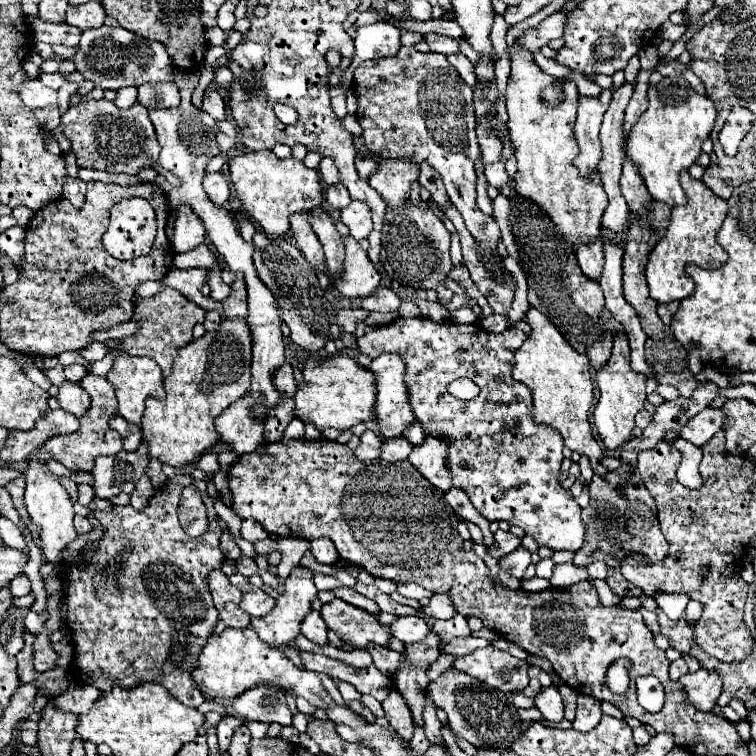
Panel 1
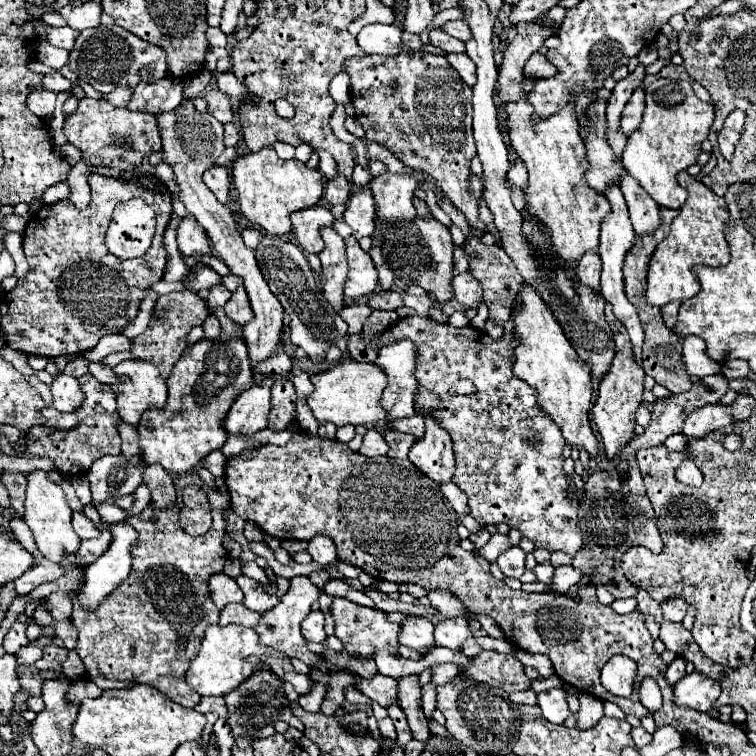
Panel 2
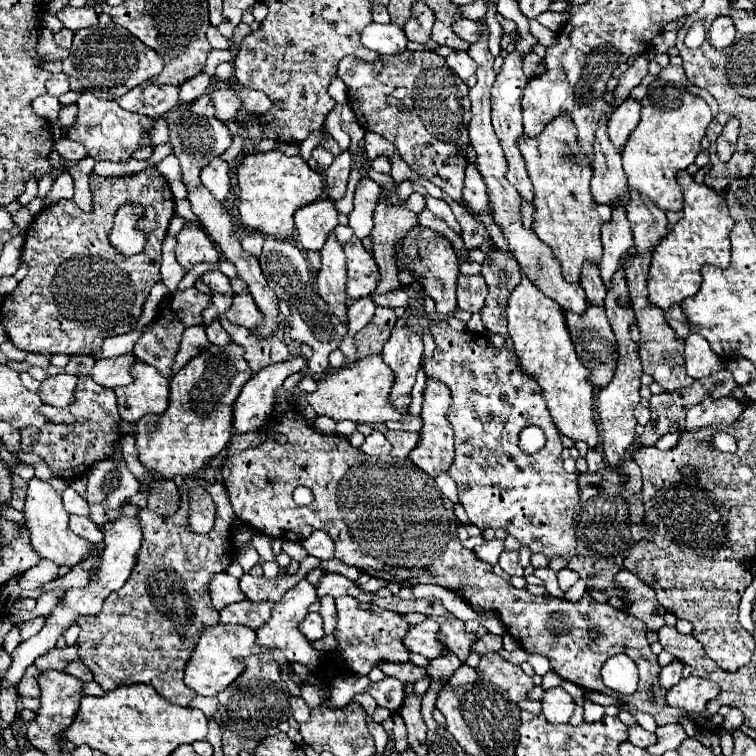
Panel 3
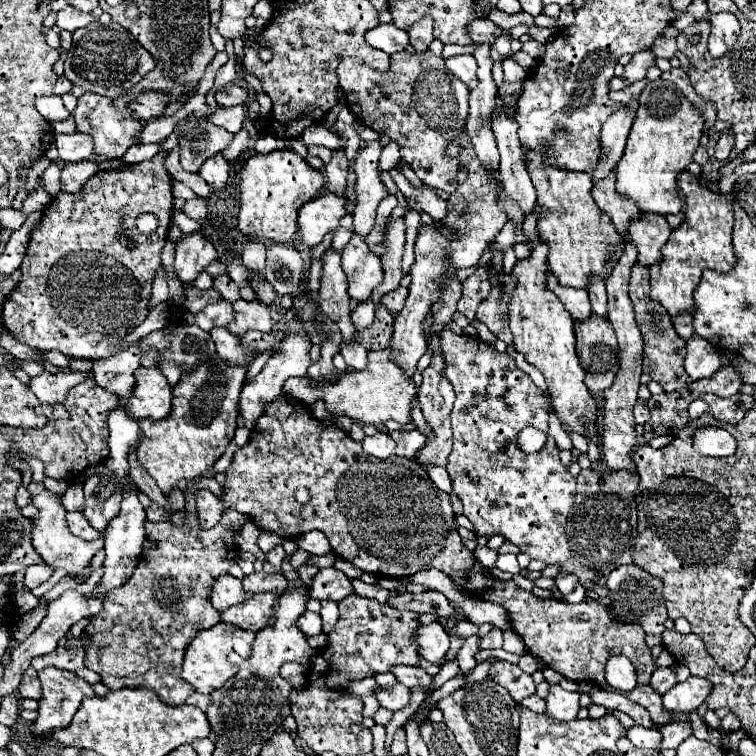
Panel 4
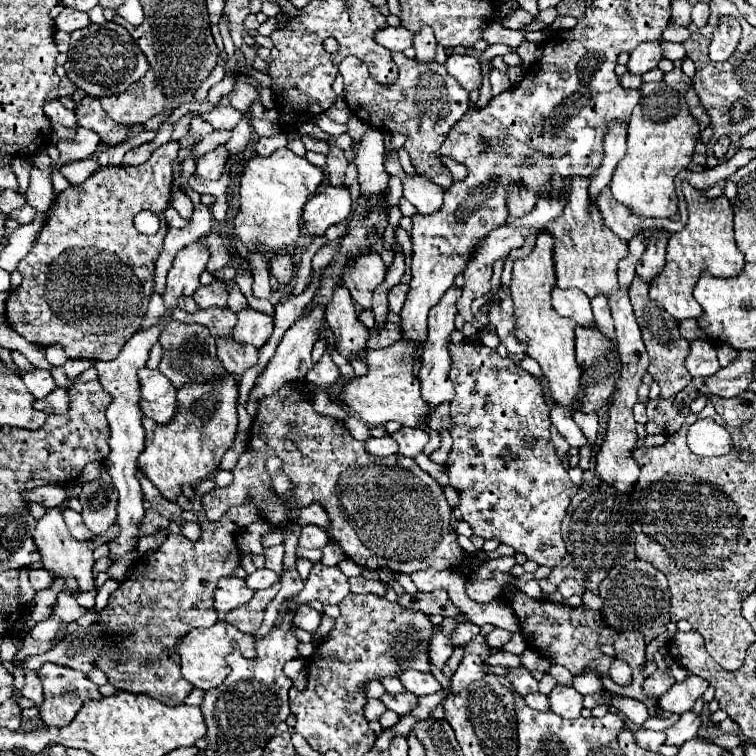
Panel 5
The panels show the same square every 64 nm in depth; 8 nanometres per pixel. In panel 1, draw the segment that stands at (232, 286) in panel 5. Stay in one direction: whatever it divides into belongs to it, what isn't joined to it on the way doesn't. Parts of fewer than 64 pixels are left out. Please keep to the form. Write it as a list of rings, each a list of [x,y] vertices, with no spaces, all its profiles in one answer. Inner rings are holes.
[[[192,268],[192,270],[170,270],[170,274],[166,274],[162,278],[162,282],[166,286],[176,288],[178,292],[182,292],[184,296],[190,296],[190,300],[198,302],[204,310],[218,310],[222,308],[218,302],[214,302],[210,296],[202,296],[200,288],[208,282],[208,270],[204,268]]]

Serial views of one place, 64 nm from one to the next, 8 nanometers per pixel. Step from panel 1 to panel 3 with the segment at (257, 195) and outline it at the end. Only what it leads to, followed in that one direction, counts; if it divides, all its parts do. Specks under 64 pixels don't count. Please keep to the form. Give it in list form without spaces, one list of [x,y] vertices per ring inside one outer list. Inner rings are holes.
[[[280,150],[250,154],[236,170],[240,186],[240,220],[246,230],[288,240],[294,232],[294,212],[320,198],[324,178],[312,170],[300,156],[286,156]]]

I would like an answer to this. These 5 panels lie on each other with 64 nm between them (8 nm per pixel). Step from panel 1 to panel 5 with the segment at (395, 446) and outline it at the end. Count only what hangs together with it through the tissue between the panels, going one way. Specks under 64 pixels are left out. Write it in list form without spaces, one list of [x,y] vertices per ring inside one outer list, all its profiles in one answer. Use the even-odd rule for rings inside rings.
[[[400,428],[392,436],[400,446],[398,452],[402,456],[410,456],[410,458],[418,456],[424,450],[424,446],[430,442],[430,434],[420,428]]]

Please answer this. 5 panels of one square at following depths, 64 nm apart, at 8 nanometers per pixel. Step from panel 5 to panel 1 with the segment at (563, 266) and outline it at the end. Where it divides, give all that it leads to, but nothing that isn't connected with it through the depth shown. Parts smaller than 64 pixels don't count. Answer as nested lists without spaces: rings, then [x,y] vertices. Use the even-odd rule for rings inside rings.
[[[520,50],[512,56],[506,90],[506,108],[508,108],[508,130],[512,144],[516,148],[518,160],[518,178],[516,190],[522,198],[534,202],[548,214],[556,224],[558,234],[564,242],[578,248],[582,244],[592,244],[600,236],[600,220],[608,206],[608,196],[602,190],[600,180],[586,182],[580,178],[574,158],[580,148],[574,138],[574,122],[578,108],[578,90],[574,82],[564,84],[564,102],[556,108],[544,108],[540,100],[540,90],[554,82],[552,76],[544,74],[532,60],[528,50]]]

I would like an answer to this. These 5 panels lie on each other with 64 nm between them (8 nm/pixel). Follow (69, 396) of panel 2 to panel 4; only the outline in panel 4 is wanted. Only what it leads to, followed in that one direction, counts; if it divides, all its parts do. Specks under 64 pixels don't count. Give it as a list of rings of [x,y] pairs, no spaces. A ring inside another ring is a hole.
[[[42,372],[34,378],[30,378],[28,388],[36,394],[36,398],[40,402],[46,404],[54,404],[54,402],[64,402],[64,396],[68,394],[68,390],[76,384],[80,384],[84,378],[90,378],[90,372],[74,372],[74,374],[50,374],[50,372]]]

